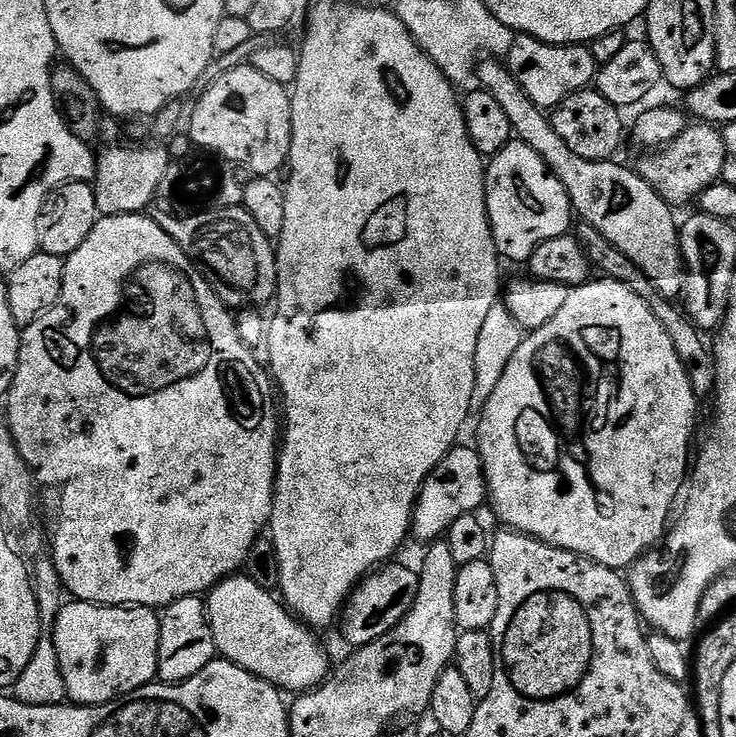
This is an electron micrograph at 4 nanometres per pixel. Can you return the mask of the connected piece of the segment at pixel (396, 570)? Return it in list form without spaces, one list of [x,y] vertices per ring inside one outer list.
[[[389,563],[365,576],[357,584],[355,592],[348,597],[348,603],[342,612],[342,621],[344,620],[344,636],[352,643],[353,649],[363,648],[365,644],[394,630],[394,626],[398,626],[398,622],[402,622],[414,606],[414,598],[418,598],[420,585],[417,569],[396,563]]]

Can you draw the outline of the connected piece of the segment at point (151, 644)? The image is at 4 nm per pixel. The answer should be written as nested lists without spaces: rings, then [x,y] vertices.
[[[73,599],[60,609],[54,631],[56,633],[51,633],[50,639],[58,650],[68,700],[77,706],[108,704],[157,679],[160,670],[160,616],[151,608],[91,604]]]

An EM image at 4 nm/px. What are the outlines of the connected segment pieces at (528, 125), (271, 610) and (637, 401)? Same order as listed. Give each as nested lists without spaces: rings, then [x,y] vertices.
[[[492,58],[477,63],[474,79],[480,83],[477,85],[483,91],[494,94],[494,99],[502,105],[506,118],[510,118],[515,139],[540,155],[549,170],[562,182],[572,203],[573,213],[583,223],[594,226],[594,230],[598,230],[606,242],[622,250],[622,254],[626,254],[626,258],[630,258],[630,262],[634,262],[634,266],[646,274],[646,278],[665,298],[679,301],[684,294],[686,269],[684,257],[680,255],[680,230],[678,219],[672,213],[675,212],[673,205],[663,200],[654,186],[641,178],[639,171],[632,169],[631,172],[612,160],[578,158],[578,154],[574,154],[574,150],[562,142],[545,109],[530,102],[526,90],[518,86],[503,63]]]
[[[233,574],[221,580],[207,593],[206,603],[216,650],[223,659],[234,662],[242,670],[270,682],[285,693],[303,694],[319,688],[328,679],[328,652],[320,645],[320,640],[316,637],[319,635],[297,619],[273,593],[258,586],[258,582],[254,582],[246,574]]]
[[[592,278],[586,284],[578,284],[569,291],[562,310],[558,310],[558,314],[554,314],[546,326],[525,335],[514,358],[510,358],[510,366],[506,366],[506,374],[502,374],[498,386],[494,386],[494,394],[490,394],[490,402],[486,402],[484,413],[480,416],[478,451],[488,482],[487,503],[490,508],[492,504],[505,529],[524,532],[550,546],[570,550],[607,568],[631,569],[644,553],[651,552],[663,541],[673,519],[674,509],[685,491],[690,476],[690,461],[694,456],[694,441],[698,436],[696,399],[698,393],[688,373],[688,365],[678,356],[666,326],[654,318],[654,310],[646,300],[634,294],[630,286],[617,280]]]

